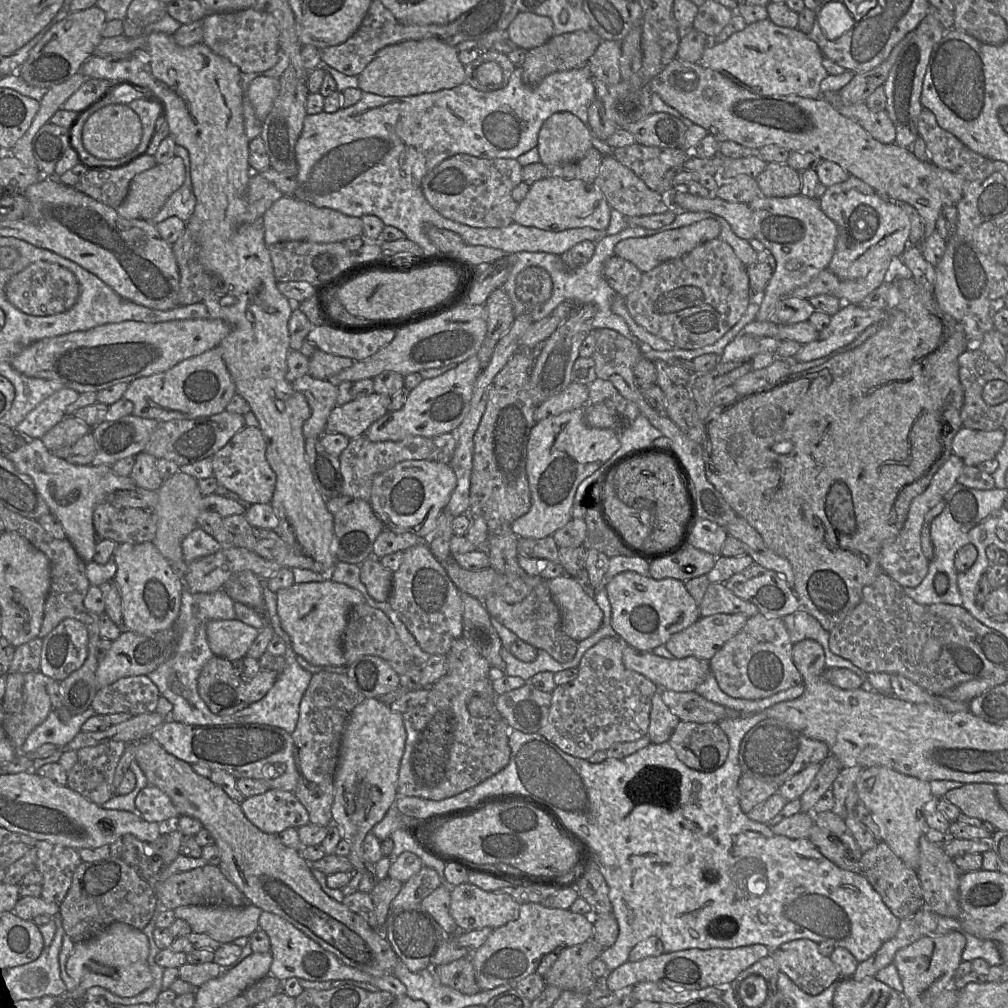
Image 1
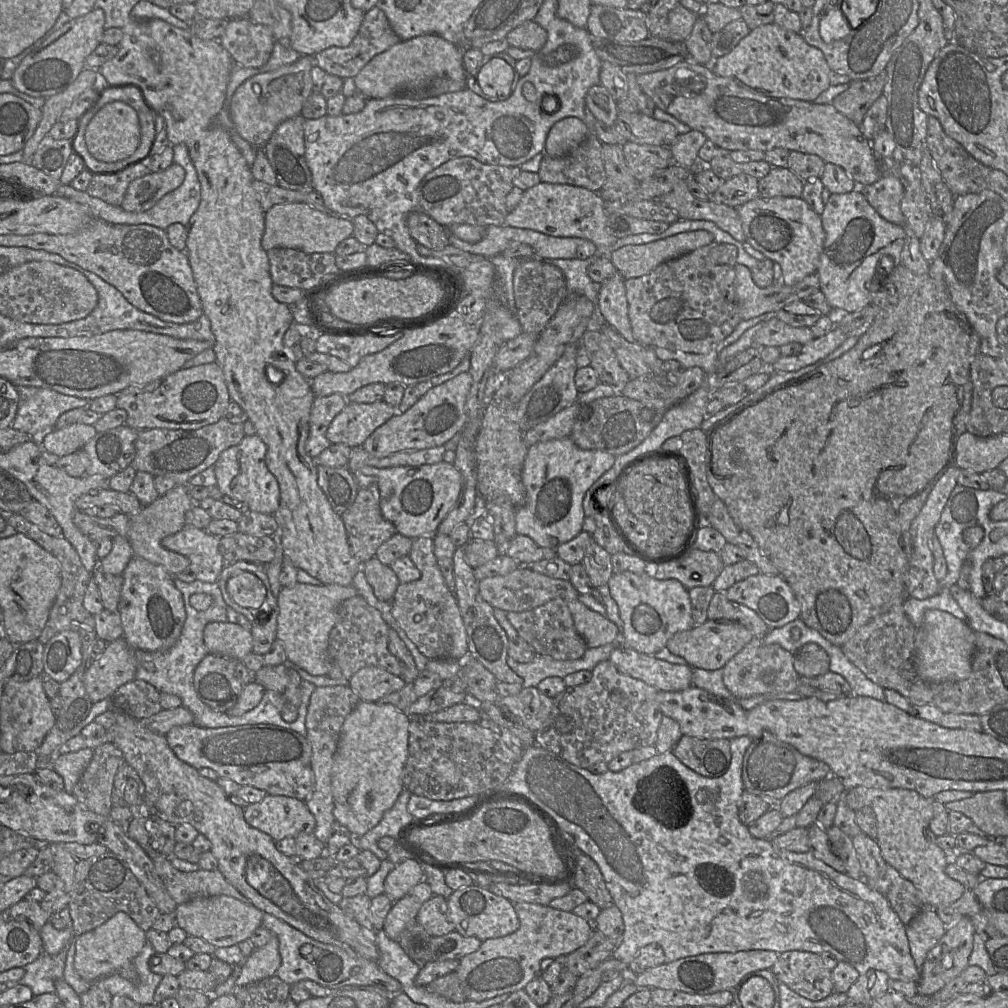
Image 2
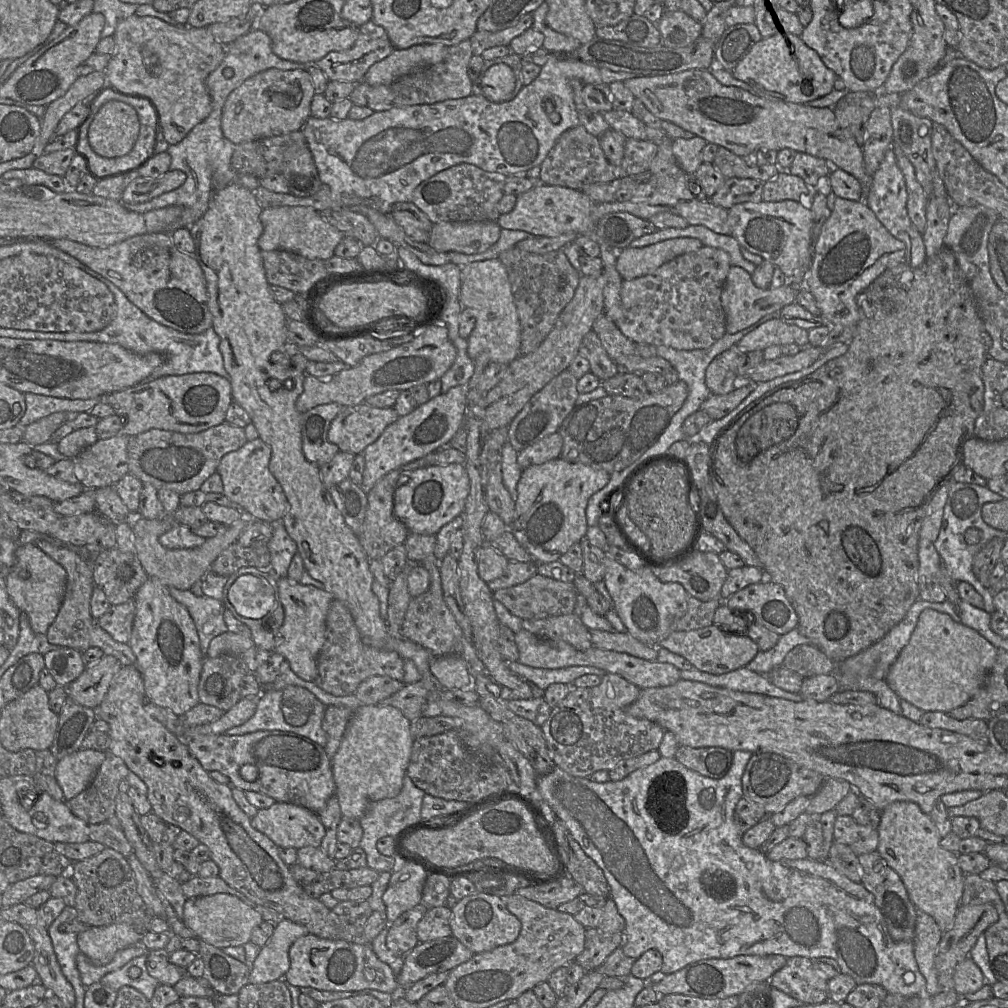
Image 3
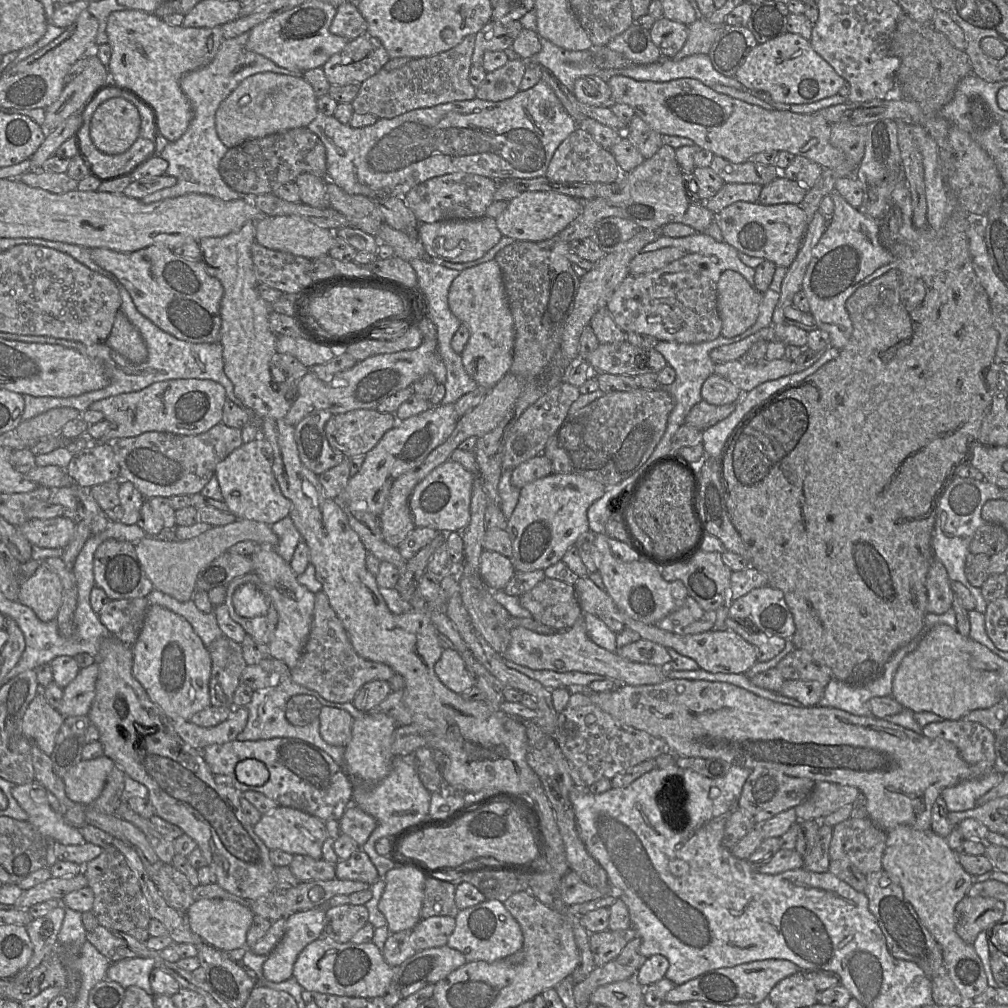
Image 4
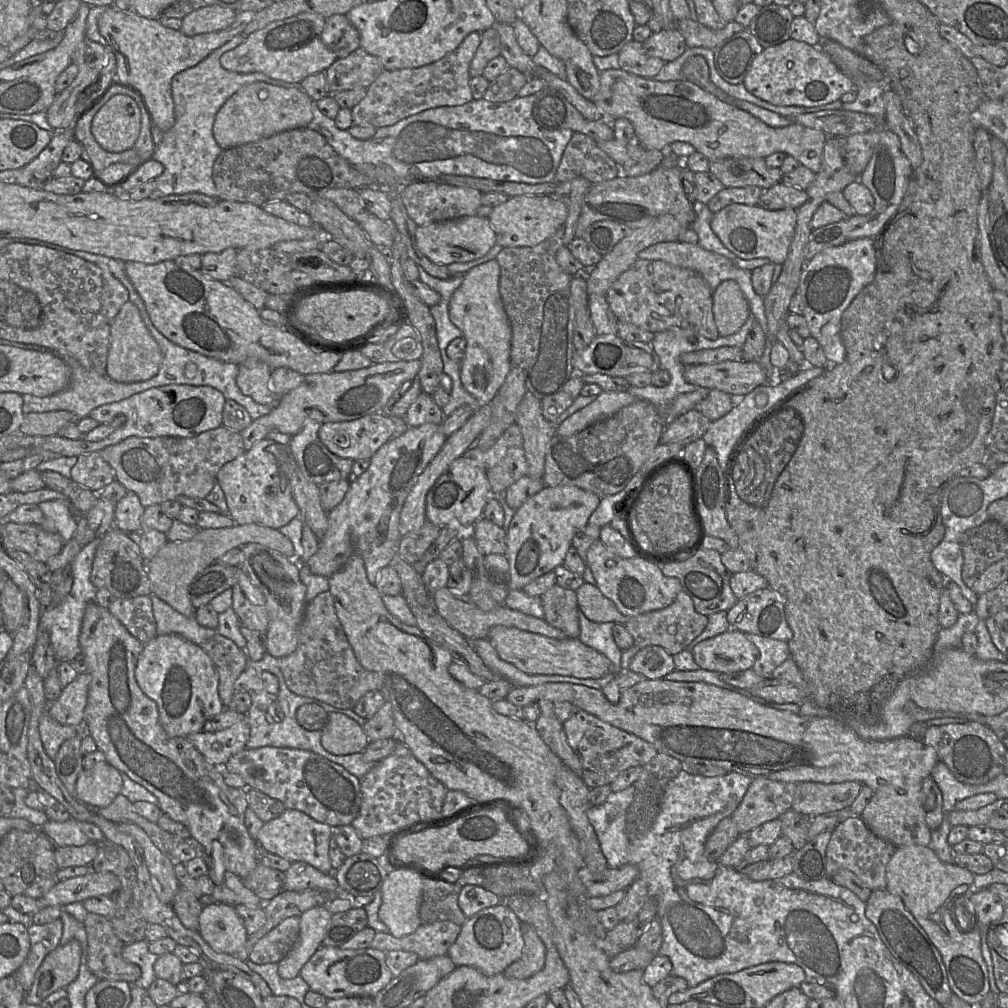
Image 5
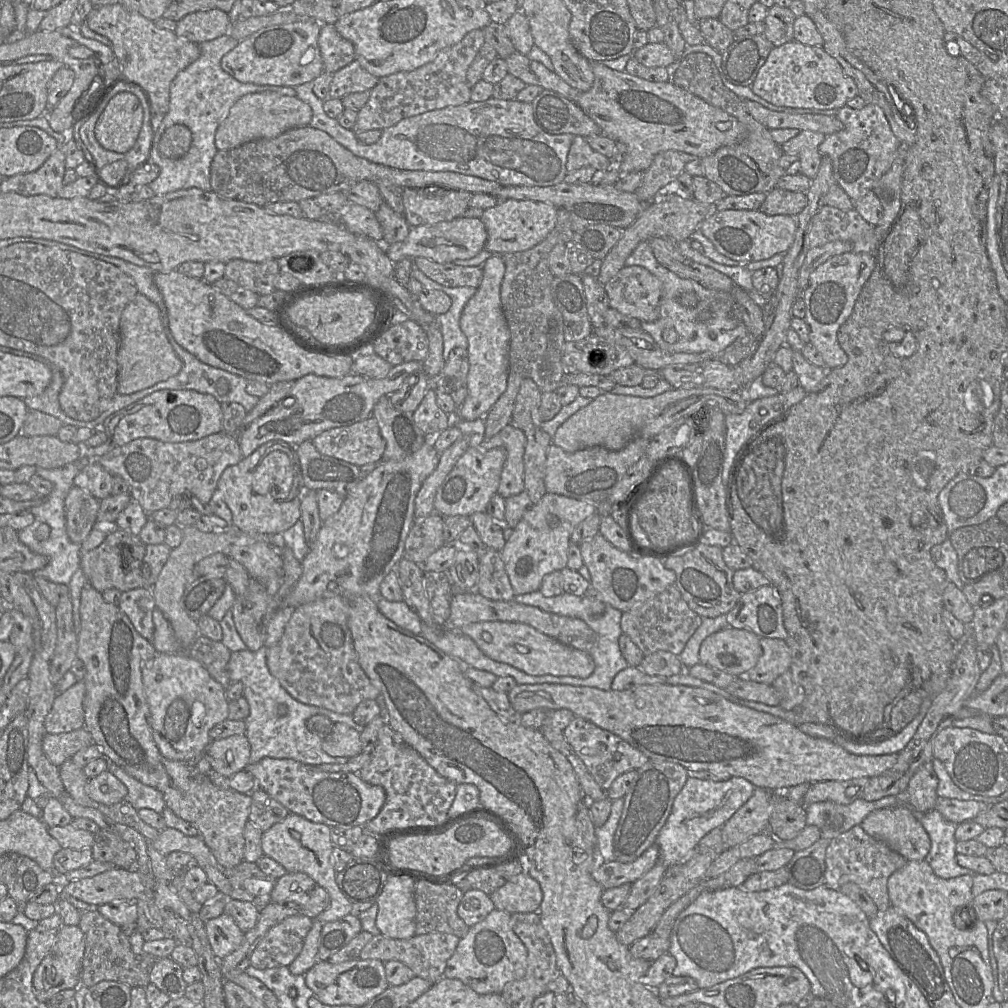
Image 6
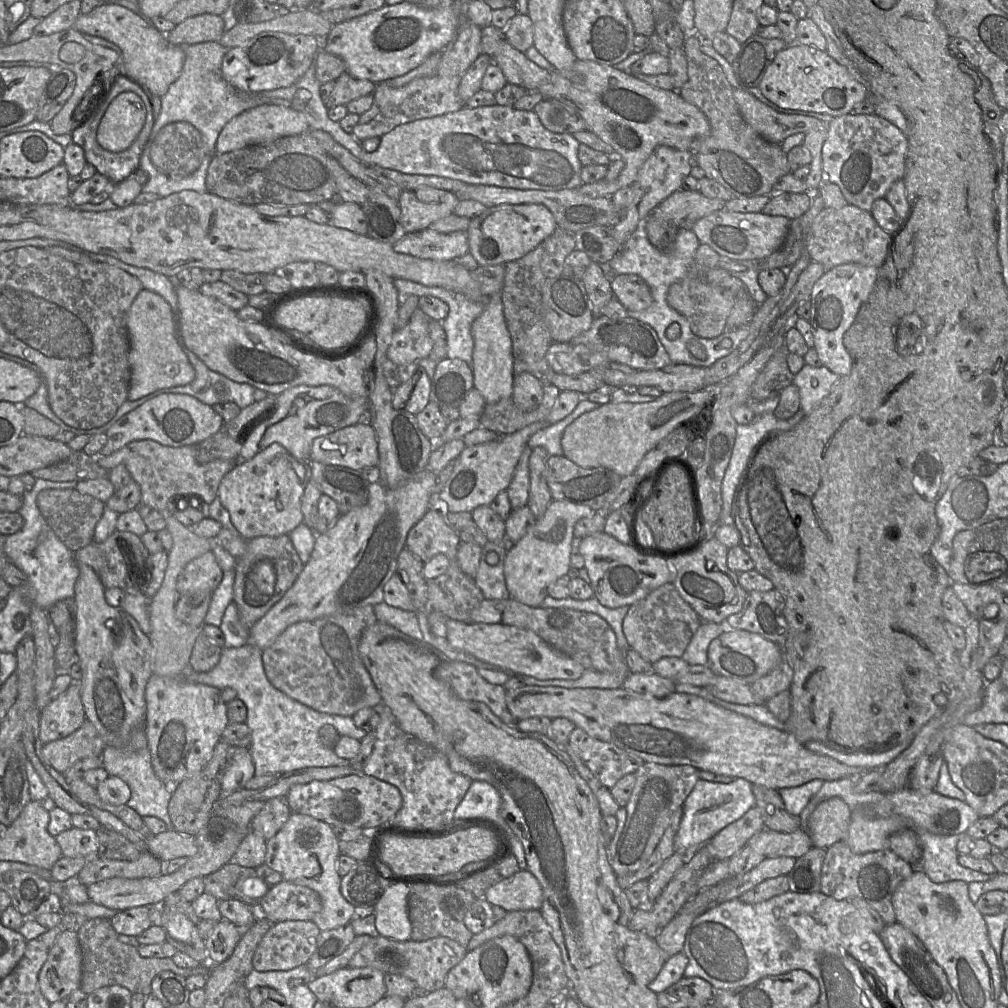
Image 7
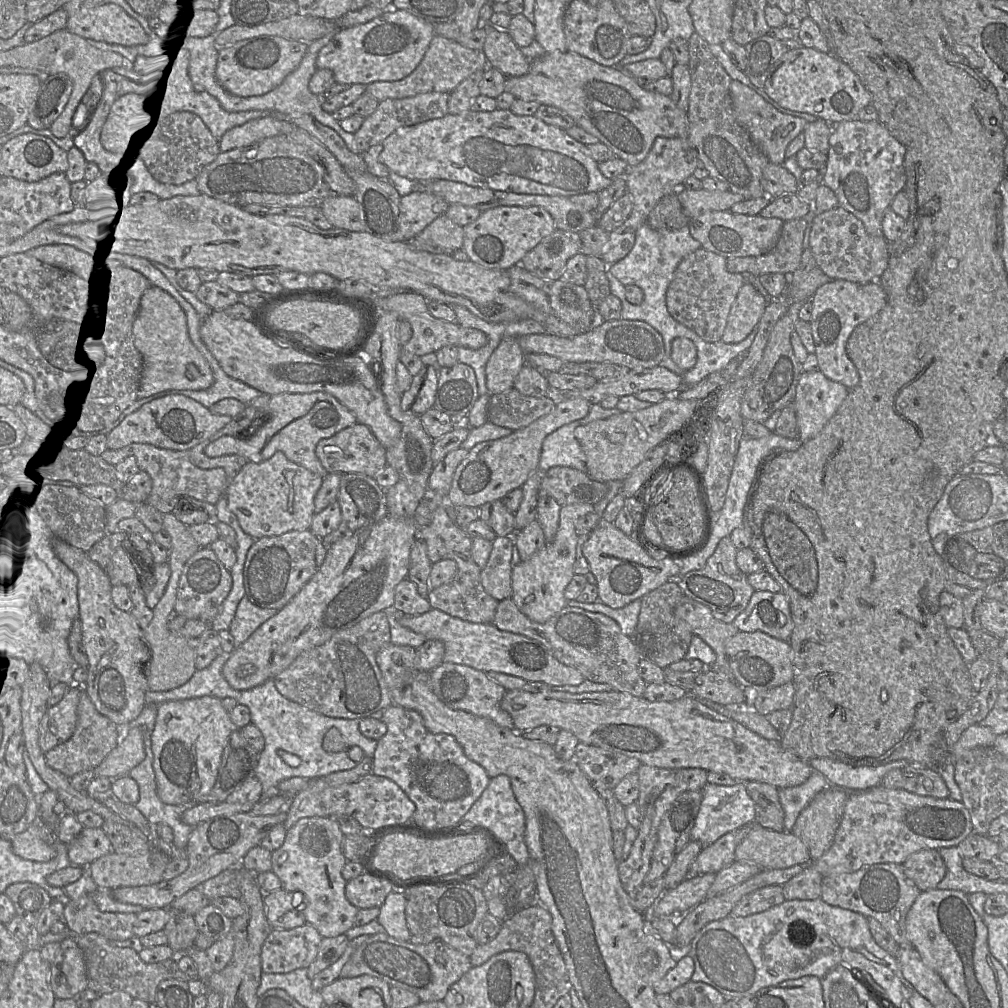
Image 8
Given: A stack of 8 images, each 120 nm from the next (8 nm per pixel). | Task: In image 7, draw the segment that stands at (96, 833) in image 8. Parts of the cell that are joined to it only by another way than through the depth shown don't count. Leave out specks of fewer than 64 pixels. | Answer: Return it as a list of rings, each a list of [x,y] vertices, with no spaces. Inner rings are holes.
[[[72,827],[55,836],[64,857],[95,857],[98,851],[96,830]]]

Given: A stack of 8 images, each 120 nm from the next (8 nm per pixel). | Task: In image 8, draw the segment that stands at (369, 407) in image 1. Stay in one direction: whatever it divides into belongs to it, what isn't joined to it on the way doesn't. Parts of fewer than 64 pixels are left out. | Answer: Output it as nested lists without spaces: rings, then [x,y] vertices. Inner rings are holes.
[[[355,424],[337,432],[329,438],[321,439],[315,453],[328,473],[360,473],[375,477],[387,466],[386,449],[364,424]]]

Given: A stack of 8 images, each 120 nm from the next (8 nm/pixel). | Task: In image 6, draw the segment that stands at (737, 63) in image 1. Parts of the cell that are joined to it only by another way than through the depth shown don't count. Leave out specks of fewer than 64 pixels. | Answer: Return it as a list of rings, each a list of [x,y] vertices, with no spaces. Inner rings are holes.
[[[791,40],[774,47],[750,86],[752,91],[776,106],[810,109],[840,109],[858,95],[854,80],[823,47]]]

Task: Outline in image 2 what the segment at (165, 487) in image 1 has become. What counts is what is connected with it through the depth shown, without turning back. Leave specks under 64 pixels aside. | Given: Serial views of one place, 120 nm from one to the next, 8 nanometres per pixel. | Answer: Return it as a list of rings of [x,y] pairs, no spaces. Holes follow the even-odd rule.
[[[177,484],[150,505],[142,507],[137,513],[130,515],[128,540],[134,556],[161,565],[173,577],[187,569],[190,565],[189,559],[179,553],[167,550],[161,545],[161,541],[164,537],[177,533],[186,525],[185,513],[194,504],[189,495],[189,486]]]

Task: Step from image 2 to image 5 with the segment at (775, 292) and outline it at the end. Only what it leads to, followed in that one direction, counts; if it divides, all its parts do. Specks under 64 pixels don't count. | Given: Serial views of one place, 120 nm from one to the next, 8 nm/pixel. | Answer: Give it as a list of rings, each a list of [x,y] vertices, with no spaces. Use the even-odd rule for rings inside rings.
[[[725,280],[715,289],[713,313],[720,336],[738,332],[749,318],[749,303],[735,280]]]

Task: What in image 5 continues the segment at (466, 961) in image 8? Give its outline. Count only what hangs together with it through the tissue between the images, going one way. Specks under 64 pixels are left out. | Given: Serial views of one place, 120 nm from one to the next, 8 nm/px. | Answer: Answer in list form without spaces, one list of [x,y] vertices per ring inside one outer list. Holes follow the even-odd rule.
[[[451,921],[421,924],[415,932],[401,938],[395,938],[389,932],[376,932],[370,948],[385,953],[398,950],[413,952],[419,959],[427,960],[447,955],[460,932],[461,926]]]

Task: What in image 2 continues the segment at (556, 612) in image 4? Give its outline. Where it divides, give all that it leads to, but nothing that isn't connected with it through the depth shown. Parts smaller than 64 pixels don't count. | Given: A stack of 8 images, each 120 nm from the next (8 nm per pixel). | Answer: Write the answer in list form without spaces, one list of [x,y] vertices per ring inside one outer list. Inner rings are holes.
[[[520,565],[514,571],[505,575],[497,575],[479,580],[479,592],[482,598],[487,601],[493,608],[499,608],[507,612],[523,612],[531,610],[547,603],[554,598],[562,598],[566,602],[578,598],[578,591],[569,580],[556,579],[538,573],[527,565]]]

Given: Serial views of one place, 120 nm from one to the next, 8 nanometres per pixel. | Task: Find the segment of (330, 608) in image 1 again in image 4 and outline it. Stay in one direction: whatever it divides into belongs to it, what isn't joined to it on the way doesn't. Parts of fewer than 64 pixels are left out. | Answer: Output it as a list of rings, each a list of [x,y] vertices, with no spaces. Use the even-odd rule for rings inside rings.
[[[258,547],[251,555],[254,571],[261,581],[268,586],[268,592],[273,600],[273,604],[278,613],[278,623],[274,631],[273,639],[268,644],[270,656],[283,661],[290,669],[294,668],[302,655],[303,649],[307,643],[310,628],[313,620],[313,611],[315,603],[315,593],[301,585],[297,580],[297,575],[279,554],[274,551],[274,547]]]

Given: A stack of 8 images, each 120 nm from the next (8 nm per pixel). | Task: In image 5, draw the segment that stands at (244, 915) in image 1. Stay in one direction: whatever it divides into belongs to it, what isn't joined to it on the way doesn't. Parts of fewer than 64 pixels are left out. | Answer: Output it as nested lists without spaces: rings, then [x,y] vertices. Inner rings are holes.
[[[227,903],[204,905],[199,916],[198,932],[215,951],[227,954],[236,954],[248,938],[235,906]]]

